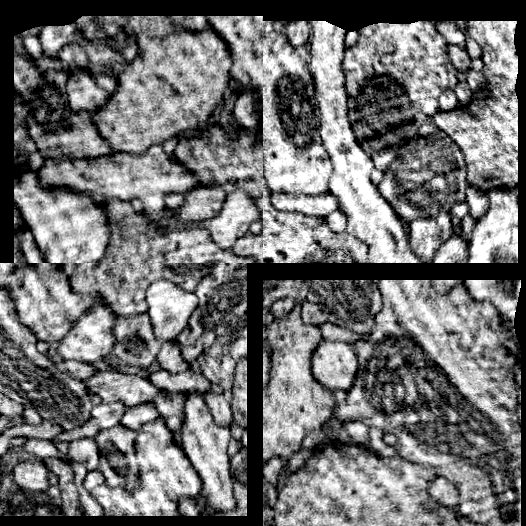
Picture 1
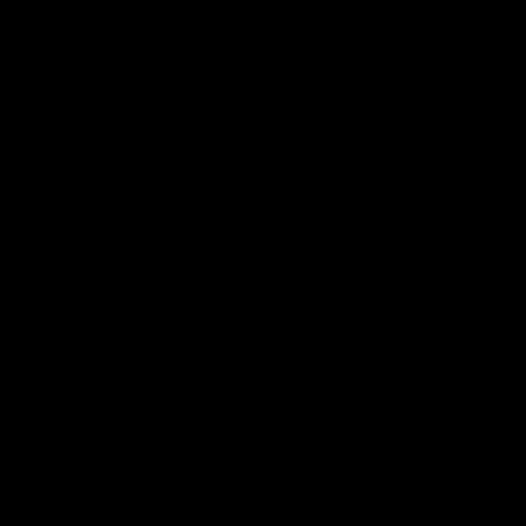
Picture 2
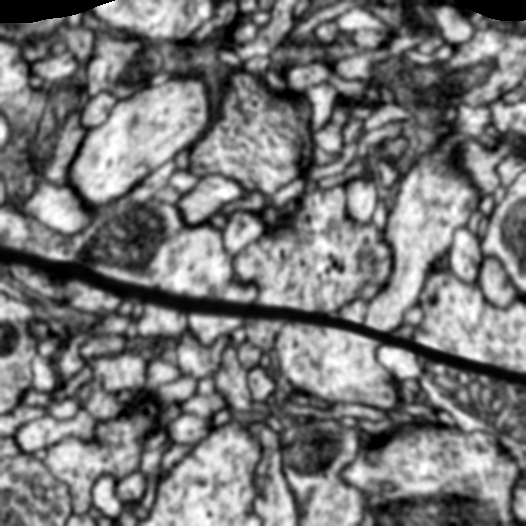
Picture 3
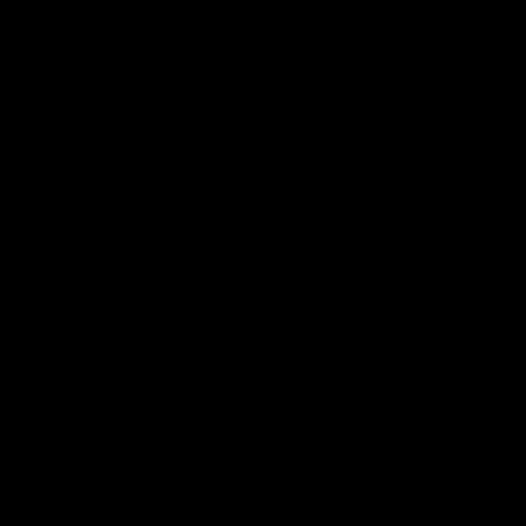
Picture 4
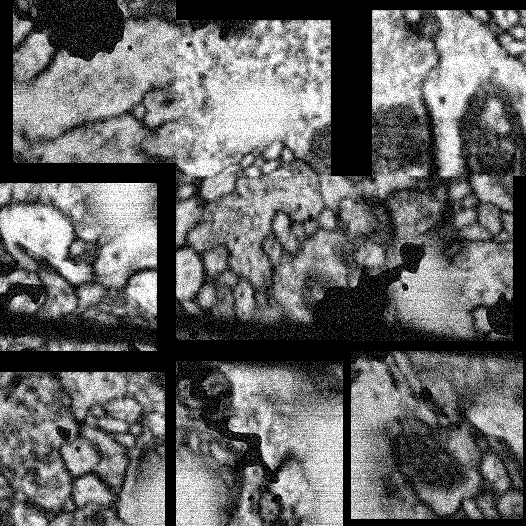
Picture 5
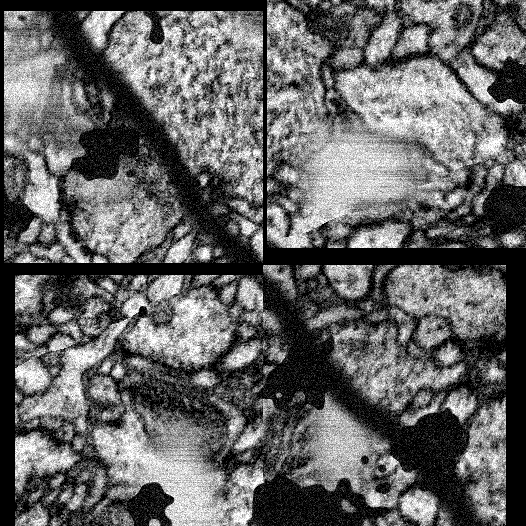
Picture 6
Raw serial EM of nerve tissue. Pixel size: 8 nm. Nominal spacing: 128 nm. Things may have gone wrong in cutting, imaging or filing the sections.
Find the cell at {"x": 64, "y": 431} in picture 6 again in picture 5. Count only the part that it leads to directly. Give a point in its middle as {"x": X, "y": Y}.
{"x": 437, "y": 385}

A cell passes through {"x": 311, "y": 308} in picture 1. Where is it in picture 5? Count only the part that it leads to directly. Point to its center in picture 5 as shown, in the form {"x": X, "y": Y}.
{"x": 349, "y": 209}

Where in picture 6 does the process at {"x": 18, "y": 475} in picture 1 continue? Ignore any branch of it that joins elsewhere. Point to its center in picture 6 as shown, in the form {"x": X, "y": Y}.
{"x": 419, "y": 505}

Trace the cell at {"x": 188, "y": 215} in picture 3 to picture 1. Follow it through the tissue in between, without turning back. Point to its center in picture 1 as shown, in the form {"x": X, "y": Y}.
{"x": 203, "y": 204}

